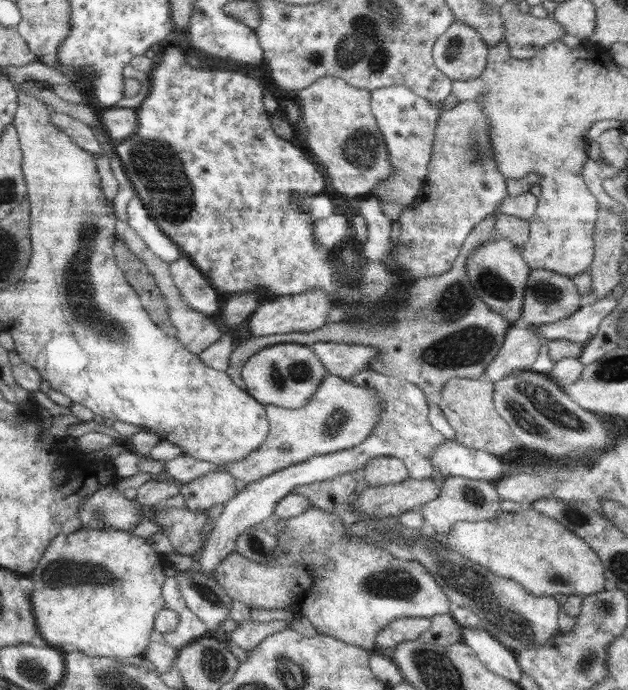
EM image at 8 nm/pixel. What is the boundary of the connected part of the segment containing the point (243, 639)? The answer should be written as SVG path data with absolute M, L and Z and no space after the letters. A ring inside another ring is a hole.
M251 617L238 624L237 630L228 632L228 640L248 652L254 650L266 637L281 632L289 626L287 622L280 620L262 623L254 621Z

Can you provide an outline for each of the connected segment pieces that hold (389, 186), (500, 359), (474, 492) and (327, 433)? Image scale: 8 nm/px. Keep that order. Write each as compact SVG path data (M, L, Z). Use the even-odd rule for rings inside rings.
M388 86L371 91L371 111L374 113L378 128L384 136L388 149L388 159L394 165L394 172L386 180L374 186L372 194L382 203L396 203L402 210L410 206L418 196L423 180L428 174L432 154L432 142L440 115L458 105L458 100L450 94L444 104L432 104L418 97L404 86Z
M513 323L506 331L500 351L486 367L488 382L494 384L512 373L528 371L544 342L536 330L524 324Z
M460 476L446 478L440 483L441 494L420 507L426 528L437 534L450 534L456 522L483 522L497 518L501 513L495 483L486 480L471 480Z
M330 373L322 377L318 389L304 406L289 409L265 404L264 410L269 422L268 436L258 446L258 450L252 450L244 460L224 464L224 466L214 466L212 462L204 462L204 460L181 454L172 460L164 461L164 467L162 467L164 474L170 474L173 480L183 485L212 471L228 471L235 480L242 483L257 482L274 474L277 470L300 464L311 456L333 453L359 445L364 442L368 434L372 433L374 425L380 421L380 400L372 390Z

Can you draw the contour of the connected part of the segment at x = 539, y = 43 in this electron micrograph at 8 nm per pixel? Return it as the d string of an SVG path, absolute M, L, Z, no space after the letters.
M512 1L504 3L499 10L506 28L505 42L515 58L533 58L549 43L561 41L567 34L558 21L522 14Z

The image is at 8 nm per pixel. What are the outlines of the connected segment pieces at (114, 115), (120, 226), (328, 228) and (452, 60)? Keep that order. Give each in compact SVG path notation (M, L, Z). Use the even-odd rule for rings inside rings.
M104 107L98 111L102 127L110 139L120 140L133 136L138 131L137 109Z
M118 221L115 226L116 232L114 236L124 241L126 246L138 259L144 264L144 268L148 269L148 272L153 275L154 281L156 282L157 288L164 294L164 302L168 305L168 317L172 321L172 325L176 327L176 336L180 339L180 342L188 351L199 355L205 348L208 348L212 343L218 342L225 332L222 332L216 325L216 322L208 315L202 314L202 312L192 309L188 303L184 303L184 297L180 293L180 289L176 287L173 282L172 276L169 274L169 266L167 262L164 262L146 246L146 243L130 228L130 225L126 221Z
M340 212L318 219L314 226L316 243L323 244L329 250L336 248L338 244L342 244L346 238L353 236L349 230L349 221L349 217Z
M454 21L434 44L433 62L452 81L478 79L486 69L489 49L476 30Z

